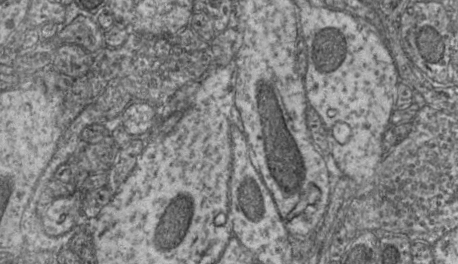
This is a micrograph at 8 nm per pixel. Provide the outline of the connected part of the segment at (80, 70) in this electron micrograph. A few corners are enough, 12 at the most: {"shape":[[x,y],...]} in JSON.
{"shape":[[77,44],[58,46],[51,66],[84,76],[93,56]]}

